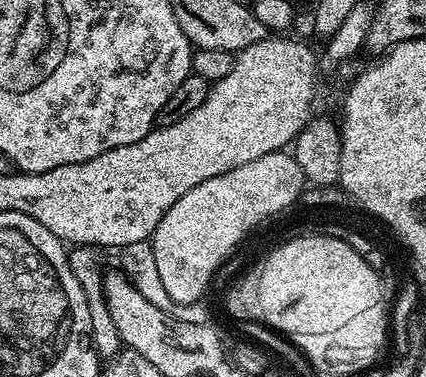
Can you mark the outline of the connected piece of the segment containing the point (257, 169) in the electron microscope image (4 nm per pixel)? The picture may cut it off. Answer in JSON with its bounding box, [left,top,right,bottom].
[152,150,304,303]

